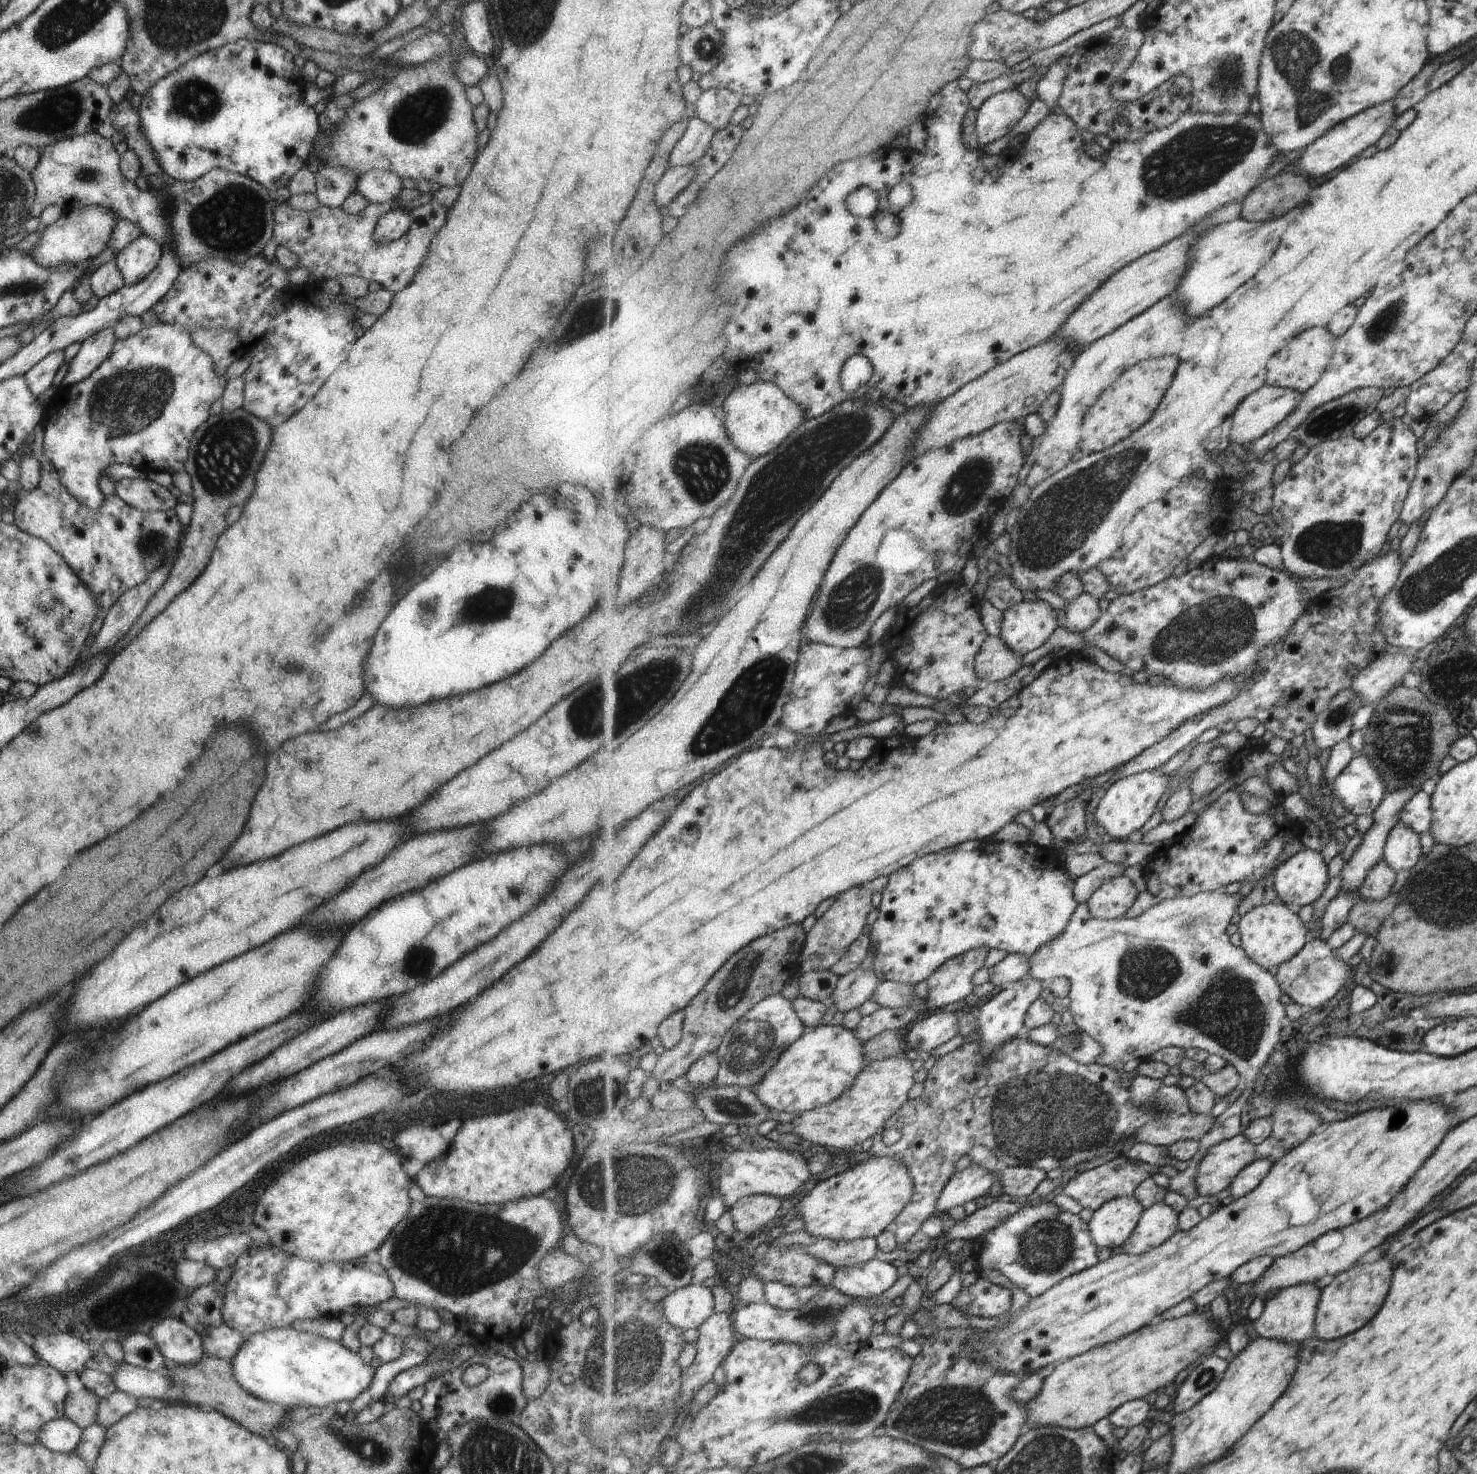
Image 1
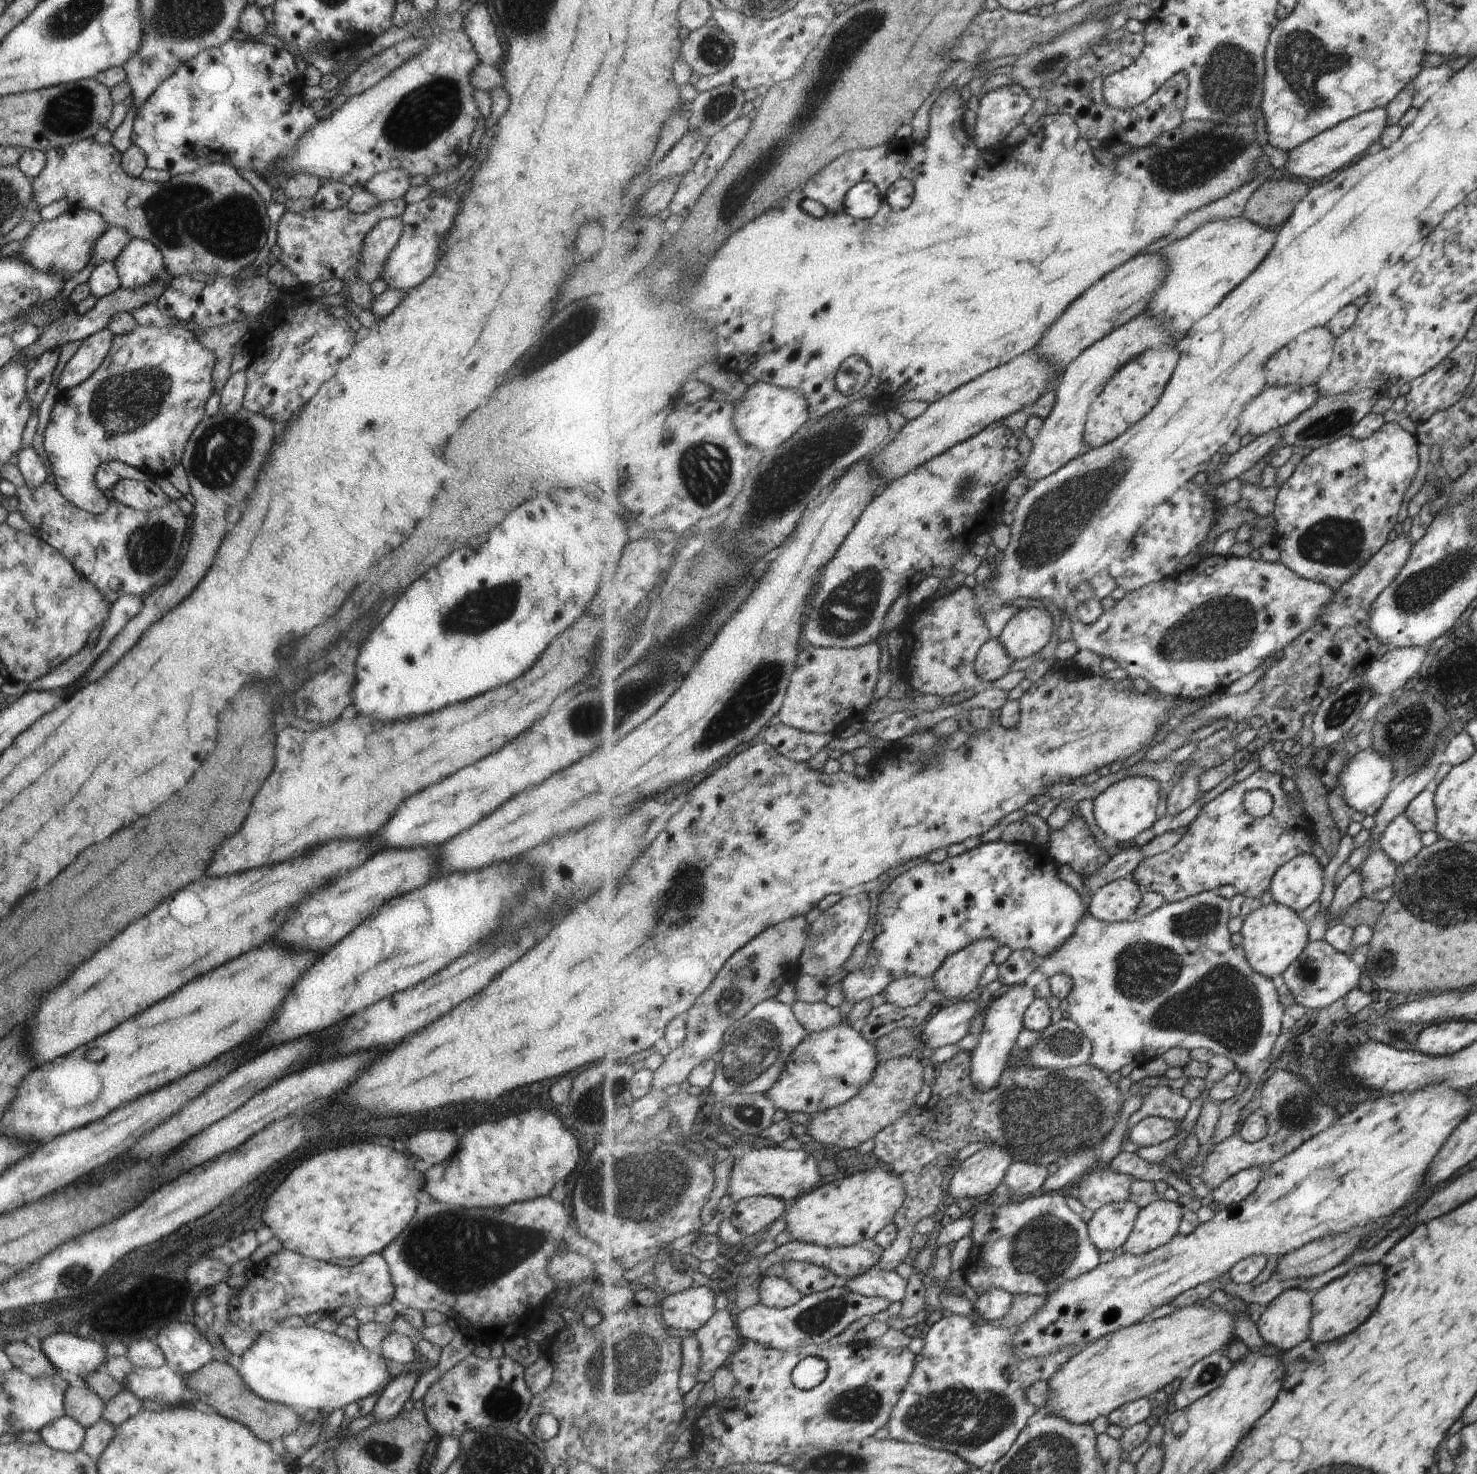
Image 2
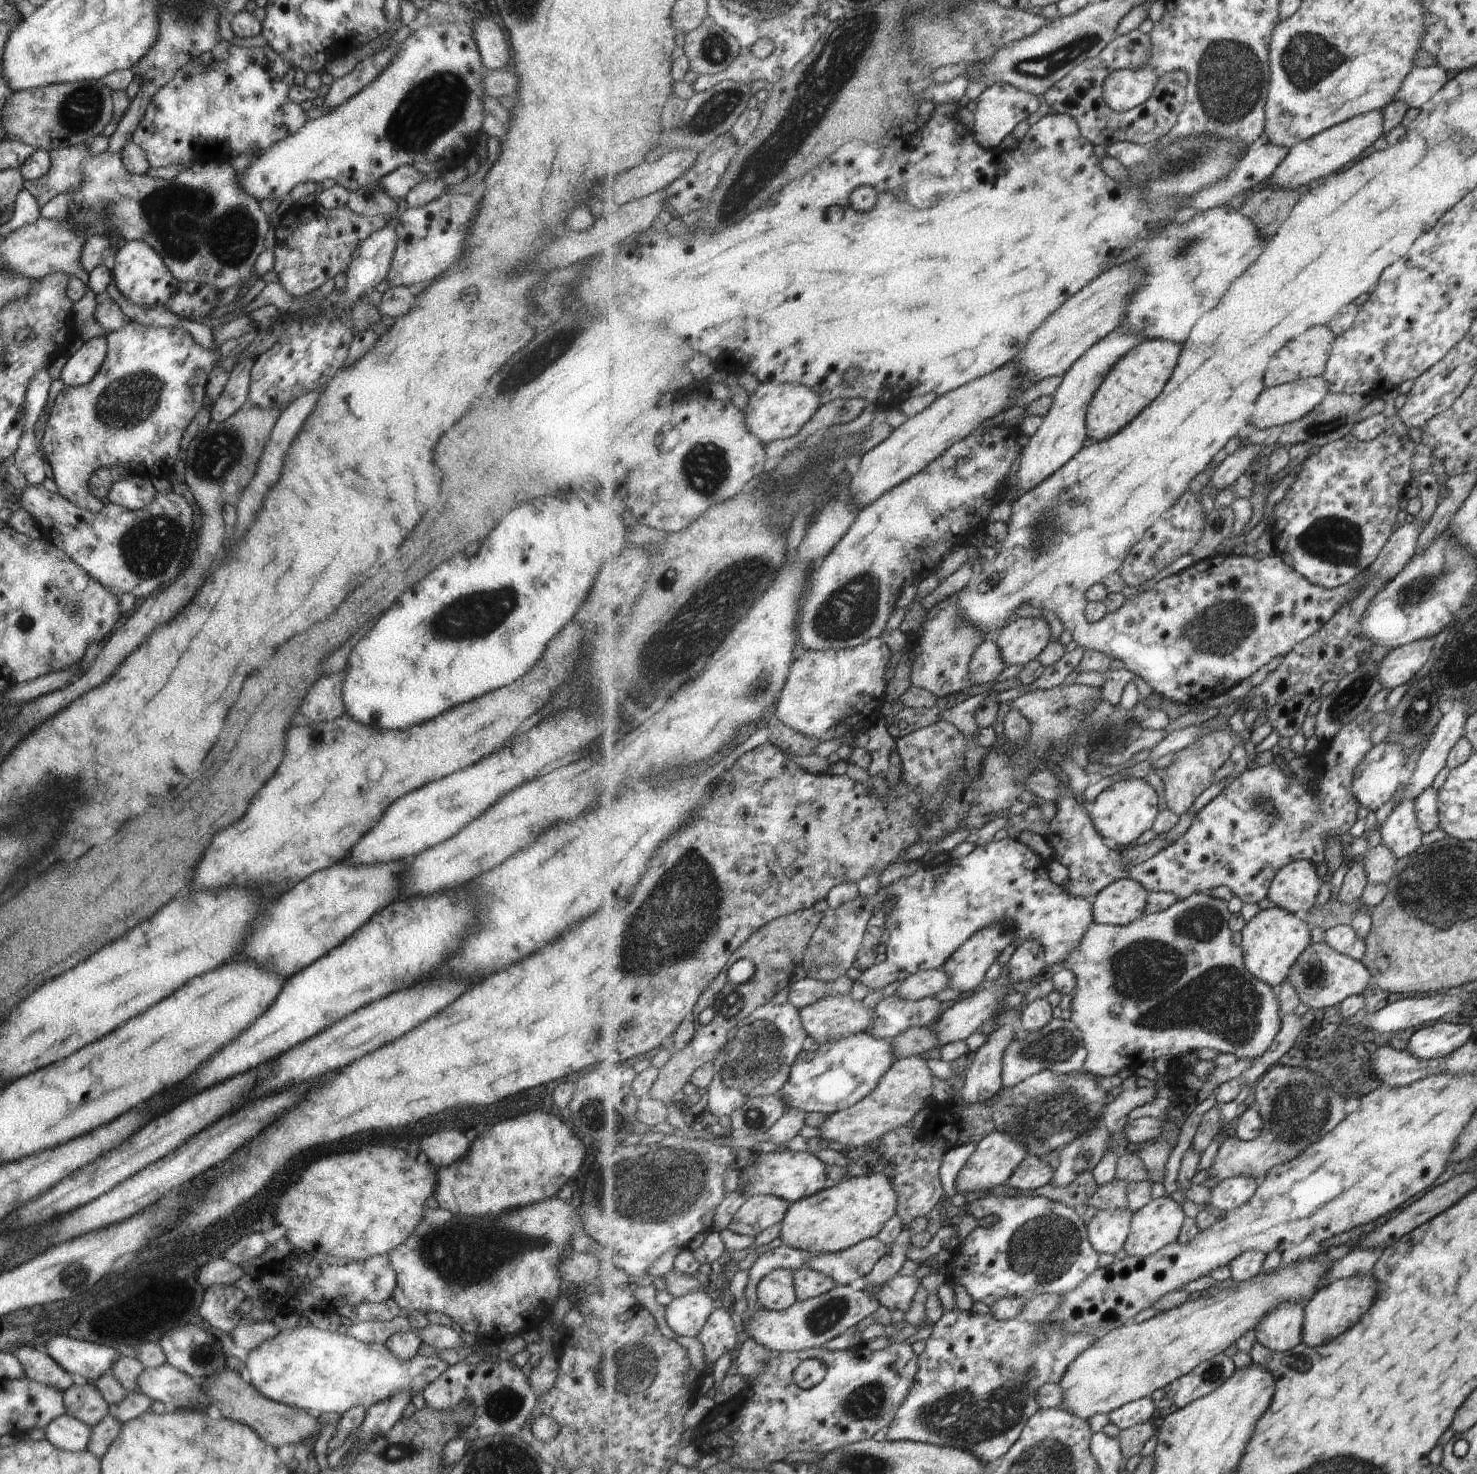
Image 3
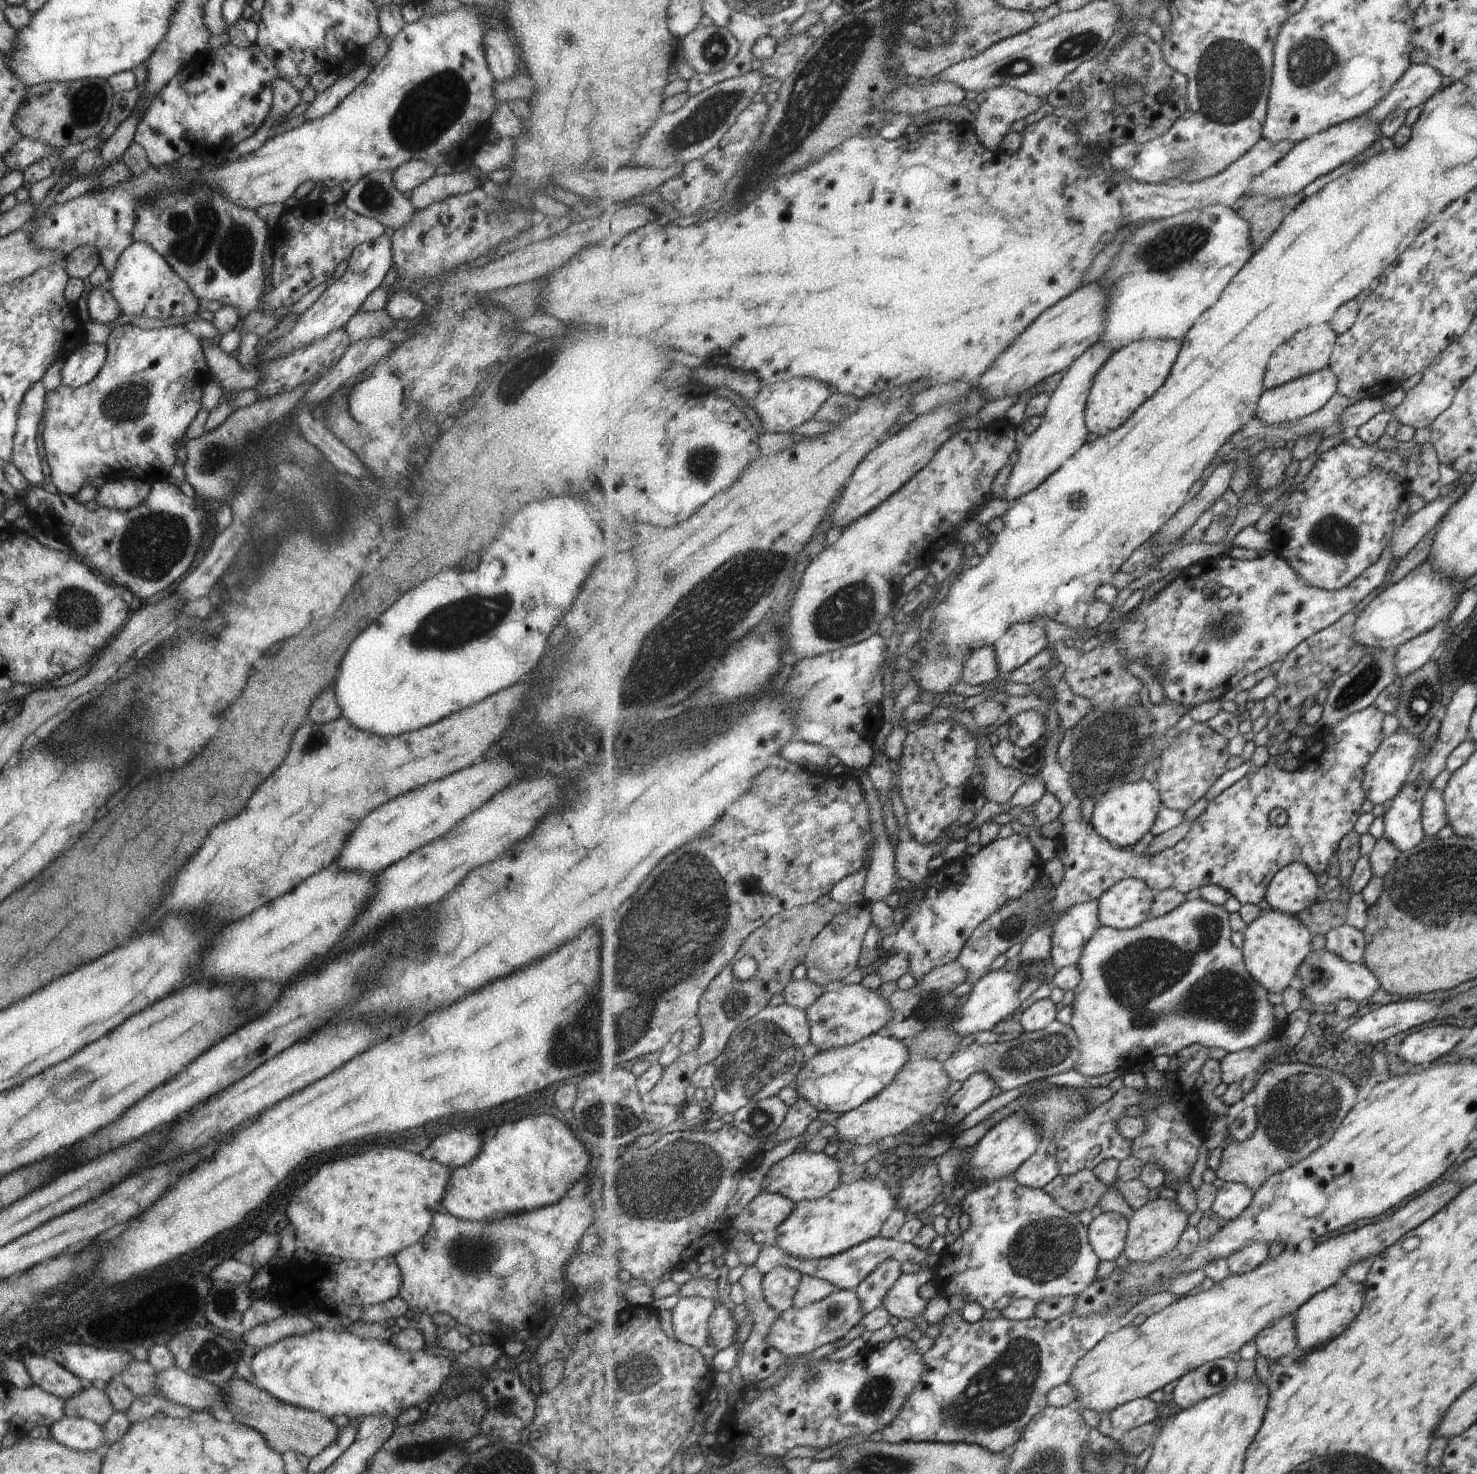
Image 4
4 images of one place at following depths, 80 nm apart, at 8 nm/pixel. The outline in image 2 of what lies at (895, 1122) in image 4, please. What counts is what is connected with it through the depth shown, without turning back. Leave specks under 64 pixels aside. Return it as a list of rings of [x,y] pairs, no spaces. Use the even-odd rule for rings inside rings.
[[[918,1055],[902,1056],[901,1058],[885,1061],[878,1066],[870,1083],[865,1085],[858,1095],[850,1098],[849,1101],[844,1102],[842,1105],[812,1115],[806,1126],[807,1134],[811,1135],[814,1140],[826,1144],[827,1149],[832,1149],[841,1154],[847,1154],[856,1150],[857,1146],[861,1146],[865,1140],[874,1139],[881,1130],[892,1122],[899,1120],[915,1106],[915,1096],[921,1092],[925,1072],[926,1069],[921,1066]]]

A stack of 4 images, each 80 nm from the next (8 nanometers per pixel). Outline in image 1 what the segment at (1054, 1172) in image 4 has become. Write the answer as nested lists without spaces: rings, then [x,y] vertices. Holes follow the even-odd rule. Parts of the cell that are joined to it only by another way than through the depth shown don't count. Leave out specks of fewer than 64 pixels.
[[[1032,1166],[1003,1167],[999,1176],[1002,1190],[1016,1200],[1029,1200],[1047,1173]]]

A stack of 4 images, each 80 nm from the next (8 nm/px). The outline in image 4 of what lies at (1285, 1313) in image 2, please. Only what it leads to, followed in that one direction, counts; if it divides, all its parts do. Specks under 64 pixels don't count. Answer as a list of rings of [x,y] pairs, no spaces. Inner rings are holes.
[[[1291,1313],[1272,1322],[1257,1335],[1255,1343],[1257,1352],[1272,1361],[1293,1354],[1298,1348],[1295,1314]]]

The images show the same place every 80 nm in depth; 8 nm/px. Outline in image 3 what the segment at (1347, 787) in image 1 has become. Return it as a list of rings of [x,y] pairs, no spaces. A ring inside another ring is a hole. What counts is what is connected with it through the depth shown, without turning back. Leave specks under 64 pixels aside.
[[[1387,742],[1374,746],[1363,757],[1352,784],[1360,806],[1375,812],[1393,798],[1405,758],[1405,751],[1399,745]]]

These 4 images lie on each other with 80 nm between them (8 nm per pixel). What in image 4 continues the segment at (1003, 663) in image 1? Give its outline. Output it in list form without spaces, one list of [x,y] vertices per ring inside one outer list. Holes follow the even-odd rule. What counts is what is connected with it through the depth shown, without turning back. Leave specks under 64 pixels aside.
[[[994,646],[974,650],[966,662],[963,681],[971,686],[993,682],[999,676],[998,656]]]

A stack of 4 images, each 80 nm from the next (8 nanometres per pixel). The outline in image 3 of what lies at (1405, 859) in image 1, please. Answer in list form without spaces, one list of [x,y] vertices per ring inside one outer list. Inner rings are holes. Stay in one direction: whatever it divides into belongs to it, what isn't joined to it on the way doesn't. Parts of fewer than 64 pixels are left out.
[[[1401,799],[1380,828],[1381,844],[1388,846],[1399,860],[1419,848],[1422,835],[1414,799]]]

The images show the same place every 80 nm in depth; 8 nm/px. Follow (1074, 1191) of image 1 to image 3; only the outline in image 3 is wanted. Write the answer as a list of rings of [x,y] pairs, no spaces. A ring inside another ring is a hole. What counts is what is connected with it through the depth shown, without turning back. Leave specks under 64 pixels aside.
[[[1119,1178],[1108,1183],[1098,1183],[1098,1189],[1086,1202],[1087,1206],[1093,1206],[1097,1211],[1107,1209],[1129,1209],[1128,1180]]]

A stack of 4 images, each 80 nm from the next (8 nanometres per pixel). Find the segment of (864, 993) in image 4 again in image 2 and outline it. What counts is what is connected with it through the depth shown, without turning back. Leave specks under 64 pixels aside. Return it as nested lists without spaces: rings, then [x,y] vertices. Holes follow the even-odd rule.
[[[795,1001],[792,1004],[799,1022],[811,1033],[818,1033],[828,1028],[845,1025],[838,1008],[831,1008],[827,1002],[808,1003]]]

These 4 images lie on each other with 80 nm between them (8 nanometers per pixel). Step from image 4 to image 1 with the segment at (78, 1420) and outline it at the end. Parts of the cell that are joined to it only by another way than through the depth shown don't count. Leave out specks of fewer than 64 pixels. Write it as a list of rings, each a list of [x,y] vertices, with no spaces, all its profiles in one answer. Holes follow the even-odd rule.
[[[64,1416],[46,1422],[35,1433],[37,1442],[47,1450],[58,1453],[71,1453],[82,1435],[80,1429],[73,1421]]]

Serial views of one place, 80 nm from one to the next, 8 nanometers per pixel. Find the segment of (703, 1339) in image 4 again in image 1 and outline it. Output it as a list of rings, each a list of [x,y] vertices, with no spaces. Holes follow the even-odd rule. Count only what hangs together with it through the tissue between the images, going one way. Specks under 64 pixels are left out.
[[[691,1283],[668,1293],[663,1299],[666,1317],[671,1324],[682,1328],[698,1328],[715,1314],[715,1297],[711,1286]]]

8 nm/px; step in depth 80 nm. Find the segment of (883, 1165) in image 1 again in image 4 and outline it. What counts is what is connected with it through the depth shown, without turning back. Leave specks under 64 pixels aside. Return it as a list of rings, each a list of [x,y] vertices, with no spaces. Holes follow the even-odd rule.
[[[863,1177],[839,1185],[815,1200],[795,1203],[790,1217],[773,1233],[775,1245],[798,1259],[832,1257],[880,1236],[883,1225],[897,1208],[896,1198],[876,1177]]]

